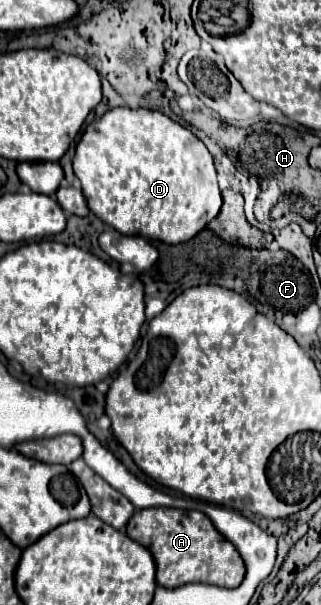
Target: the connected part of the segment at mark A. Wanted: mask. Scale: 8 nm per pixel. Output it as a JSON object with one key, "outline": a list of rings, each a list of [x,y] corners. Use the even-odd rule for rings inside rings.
{"outline":[[[144,508],[134,512],[126,534],[152,552],[156,560],[156,580],[164,588],[176,588],[188,582],[236,588],[244,580],[246,566],[238,550],[214,528],[212,520],[198,510]]]}

